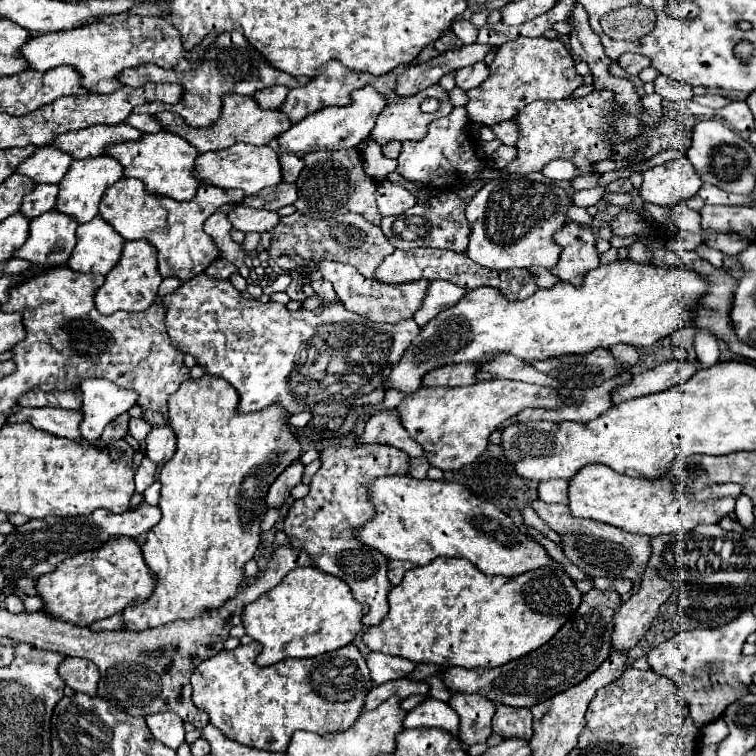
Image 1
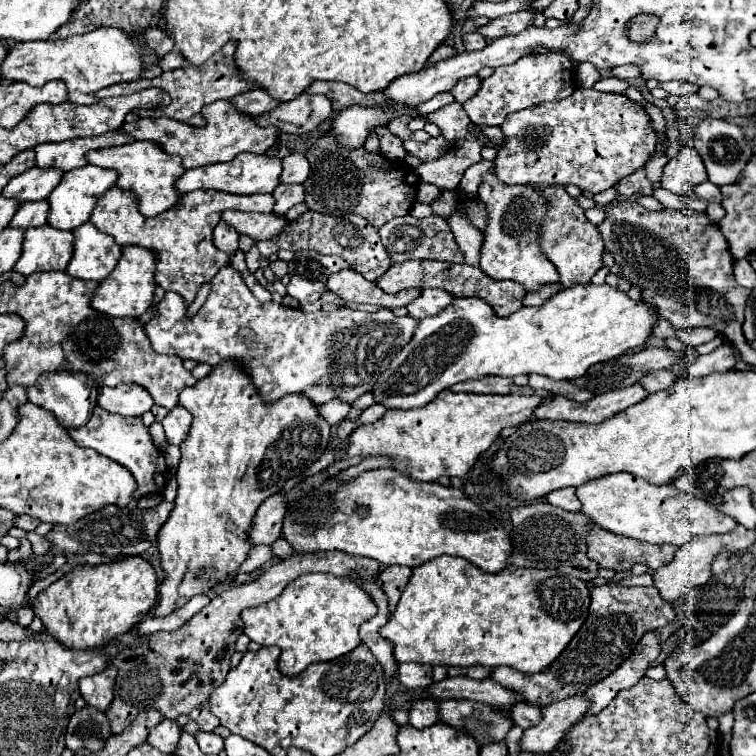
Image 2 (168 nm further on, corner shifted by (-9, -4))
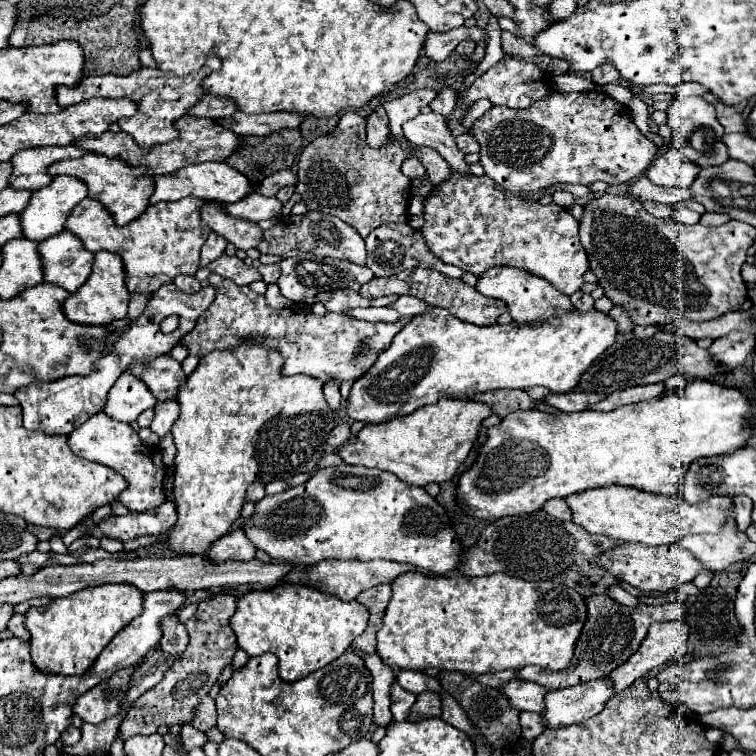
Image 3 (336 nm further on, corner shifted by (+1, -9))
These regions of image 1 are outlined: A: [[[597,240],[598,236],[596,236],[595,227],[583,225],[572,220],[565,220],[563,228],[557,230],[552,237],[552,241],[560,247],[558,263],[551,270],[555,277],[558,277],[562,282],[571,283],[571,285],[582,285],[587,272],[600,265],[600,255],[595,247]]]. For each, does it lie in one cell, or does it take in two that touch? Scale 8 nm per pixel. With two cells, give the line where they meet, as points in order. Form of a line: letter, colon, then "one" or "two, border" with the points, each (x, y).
A: one

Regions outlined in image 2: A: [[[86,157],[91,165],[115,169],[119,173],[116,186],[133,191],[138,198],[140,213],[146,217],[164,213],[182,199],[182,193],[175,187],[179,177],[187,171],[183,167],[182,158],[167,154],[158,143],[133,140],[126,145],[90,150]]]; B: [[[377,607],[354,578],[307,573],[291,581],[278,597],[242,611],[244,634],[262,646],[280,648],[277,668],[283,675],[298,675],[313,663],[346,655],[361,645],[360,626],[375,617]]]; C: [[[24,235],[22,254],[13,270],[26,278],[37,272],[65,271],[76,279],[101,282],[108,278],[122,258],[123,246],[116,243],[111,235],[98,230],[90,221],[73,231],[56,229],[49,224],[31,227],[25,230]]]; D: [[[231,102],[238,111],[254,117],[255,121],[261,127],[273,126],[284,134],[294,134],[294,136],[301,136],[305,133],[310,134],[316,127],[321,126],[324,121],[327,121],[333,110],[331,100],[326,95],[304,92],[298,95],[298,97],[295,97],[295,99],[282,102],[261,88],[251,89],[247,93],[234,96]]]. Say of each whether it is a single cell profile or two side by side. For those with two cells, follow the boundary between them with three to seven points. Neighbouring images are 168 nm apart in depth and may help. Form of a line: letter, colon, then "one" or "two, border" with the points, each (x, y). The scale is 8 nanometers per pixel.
A: one
B: one
C: two, border (72, 231), (73, 252), (65, 270)
D: two, border (282, 102), (268, 111), (255, 118)

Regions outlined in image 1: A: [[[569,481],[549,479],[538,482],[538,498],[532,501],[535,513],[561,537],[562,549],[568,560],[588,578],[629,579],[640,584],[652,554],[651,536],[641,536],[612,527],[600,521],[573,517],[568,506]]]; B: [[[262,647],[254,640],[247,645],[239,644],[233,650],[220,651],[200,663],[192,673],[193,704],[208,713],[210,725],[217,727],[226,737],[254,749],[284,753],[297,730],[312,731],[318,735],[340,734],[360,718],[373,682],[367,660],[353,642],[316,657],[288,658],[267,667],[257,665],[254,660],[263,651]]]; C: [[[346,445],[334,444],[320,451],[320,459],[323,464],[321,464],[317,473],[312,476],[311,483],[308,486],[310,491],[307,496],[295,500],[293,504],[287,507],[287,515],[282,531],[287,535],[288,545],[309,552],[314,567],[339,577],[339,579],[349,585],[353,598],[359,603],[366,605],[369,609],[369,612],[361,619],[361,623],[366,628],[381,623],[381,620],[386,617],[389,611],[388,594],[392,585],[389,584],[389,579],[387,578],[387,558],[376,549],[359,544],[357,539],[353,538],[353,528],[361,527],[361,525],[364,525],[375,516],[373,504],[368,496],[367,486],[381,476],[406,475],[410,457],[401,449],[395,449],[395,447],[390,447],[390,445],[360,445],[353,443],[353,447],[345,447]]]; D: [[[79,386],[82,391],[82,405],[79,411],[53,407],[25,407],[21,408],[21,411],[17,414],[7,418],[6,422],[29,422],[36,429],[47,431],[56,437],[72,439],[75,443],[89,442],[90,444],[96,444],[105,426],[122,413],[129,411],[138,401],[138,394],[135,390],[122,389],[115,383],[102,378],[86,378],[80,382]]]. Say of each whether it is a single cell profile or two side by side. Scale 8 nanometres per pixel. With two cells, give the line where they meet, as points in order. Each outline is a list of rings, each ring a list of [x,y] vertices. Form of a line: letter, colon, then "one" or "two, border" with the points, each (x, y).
A: two, border (538, 498), (550, 503), (567, 504)
B: one
C: one
D: two, border (81, 410), (82, 420), (79, 423), (79, 429), (84, 441)

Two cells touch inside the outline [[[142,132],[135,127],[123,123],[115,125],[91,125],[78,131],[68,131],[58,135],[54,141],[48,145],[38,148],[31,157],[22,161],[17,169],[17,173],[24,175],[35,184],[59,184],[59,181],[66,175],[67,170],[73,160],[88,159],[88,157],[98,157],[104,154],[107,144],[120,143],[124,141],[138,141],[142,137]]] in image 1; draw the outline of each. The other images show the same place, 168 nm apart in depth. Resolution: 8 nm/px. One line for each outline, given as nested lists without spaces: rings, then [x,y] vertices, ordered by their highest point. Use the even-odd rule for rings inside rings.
[[[123,123],[115,125],[91,125],[78,131],[68,131],[58,135],[48,145],[71,155],[74,160],[98,157],[104,154],[107,144],[124,141],[138,141],[142,132]]]
[[[44,145],[21,162],[17,173],[35,184],[59,184],[73,160],[71,155],[64,151]]]

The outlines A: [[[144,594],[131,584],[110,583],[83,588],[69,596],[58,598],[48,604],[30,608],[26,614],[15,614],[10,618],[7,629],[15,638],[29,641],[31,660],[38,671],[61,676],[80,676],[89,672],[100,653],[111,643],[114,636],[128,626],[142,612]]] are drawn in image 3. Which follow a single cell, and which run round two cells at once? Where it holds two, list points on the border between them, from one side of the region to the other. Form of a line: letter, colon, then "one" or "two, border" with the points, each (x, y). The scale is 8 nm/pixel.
A: two, border (25, 615), (24, 622), (30, 635), (29, 640)

